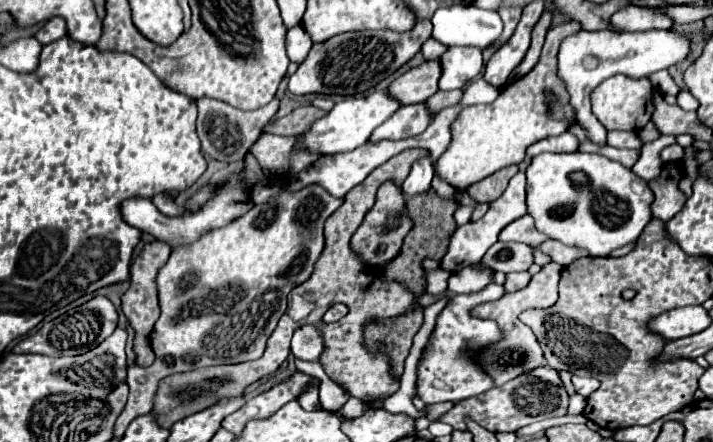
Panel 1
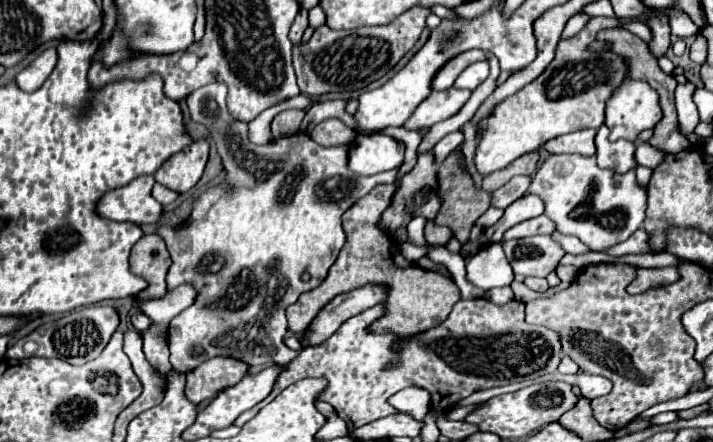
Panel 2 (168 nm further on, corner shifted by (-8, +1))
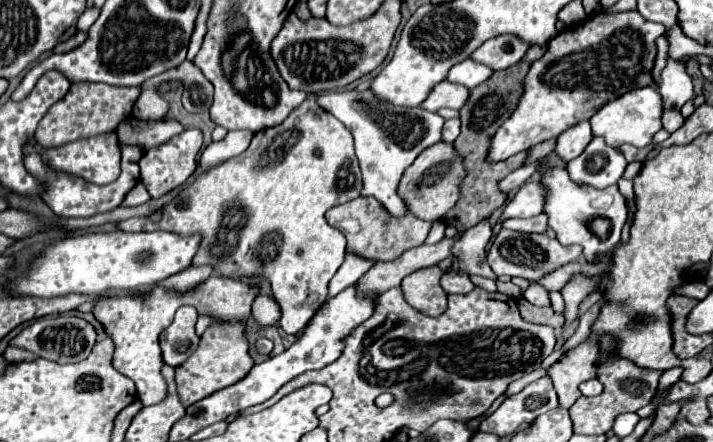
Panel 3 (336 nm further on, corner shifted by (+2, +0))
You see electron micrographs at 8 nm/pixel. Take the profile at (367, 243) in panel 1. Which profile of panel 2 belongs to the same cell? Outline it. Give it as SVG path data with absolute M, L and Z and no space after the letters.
M424 152L424 154L418 154L418 162L414 166L412 172L408 172L404 178L402 178L402 186L400 190L394 194L392 198L392 204L388 206L388 210L382 214L382 228L394 236L396 228L400 226L406 226L414 216L424 216L426 220L428 218L436 218L436 214L440 212L440 206L442 206L442 198L438 194L438 164L434 160L434 152Z

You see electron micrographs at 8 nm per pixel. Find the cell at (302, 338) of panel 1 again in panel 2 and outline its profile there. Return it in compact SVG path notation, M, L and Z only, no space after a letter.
M366 284L336 296L334 302L330 302L312 320L308 332L302 336L302 342L308 346L324 342L326 338L330 338L330 334L334 334L334 330L338 330L342 322L346 322L354 314L360 314L362 310L368 310L370 306L376 306L378 302L384 302L386 296L388 296L388 290L382 284Z

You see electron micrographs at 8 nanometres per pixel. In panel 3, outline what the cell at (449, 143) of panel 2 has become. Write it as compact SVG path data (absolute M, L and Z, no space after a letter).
M450 119L450 121L446 121L444 127L442 127L442 141L454 143L458 135L460 135L460 119Z

